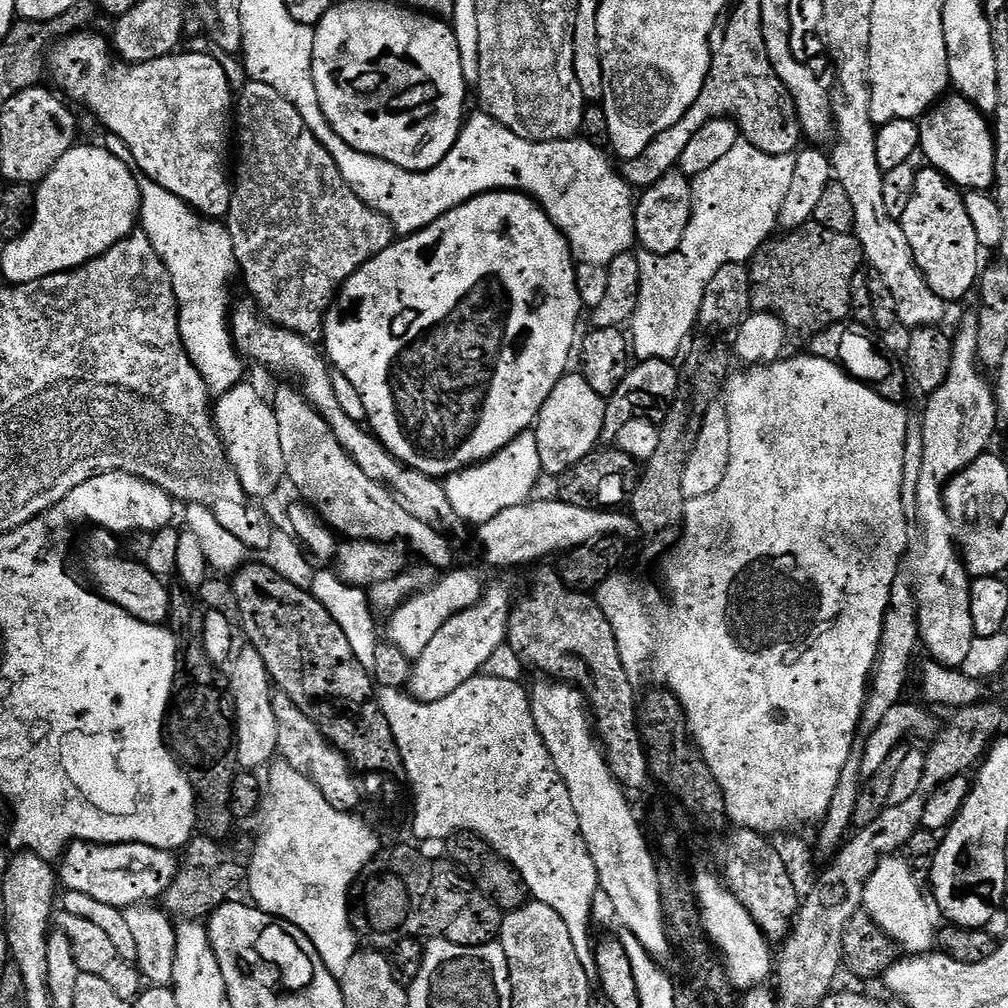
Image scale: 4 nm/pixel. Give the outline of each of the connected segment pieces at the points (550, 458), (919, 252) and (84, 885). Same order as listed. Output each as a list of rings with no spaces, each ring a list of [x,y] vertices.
[[[566,374],[550,390],[550,398],[536,417],[534,431],[538,442],[540,467],[552,478],[558,478],[574,462],[586,458],[601,443],[603,419],[606,416],[605,397],[596,393],[594,386],[579,374]]]
[[[924,166],[924,169],[921,167],[916,173],[912,197],[906,206],[904,217],[899,220],[920,273],[926,278],[933,294],[946,302],[962,299],[971,288],[973,291],[982,275],[982,247],[964,199],[943,172]]]
[[[72,841],[61,853],[56,873],[67,891],[88,894],[95,901],[123,910],[161,899],[177,876],[179,861],[173,852],[142,843],[101,845]]]

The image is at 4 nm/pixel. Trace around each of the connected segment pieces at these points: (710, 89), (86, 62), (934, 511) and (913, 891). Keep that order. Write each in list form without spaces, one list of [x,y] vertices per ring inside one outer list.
[[[762,10],[755,12],[750,21],[752,32],[745,32],[745,26],[743,18],[735,17],[730,22],[730,30],[721,33],[713,31],[710,41],[712,61],[708,66],[708,77],[696,101],[682,114],[678,122],[674,122],[674,126],[655,136],[646,150],[638,154],[638,158],[623,161],[623,178],[633,189],[649,188],[654,182],[658,182],[658,178],[673,171],[679,165],[682,150],[686,150],[690,138],[694,138],[694,134],[698,134],[698,130],[702,130],[702,126],[706,126],[706,122],[711,120],[731,118],[747,143],[771,156],[786,156],[801,147],[800,119],[792,95],[777,78],[766,54],[762,34]]]
[[[83,30],[65,36],[51,49],[46,68],[57,84],[55,87],[69,101],[85,104],[128,147],[131,163],[137,169],[140,167],[151,183],[162,186],[205,218],[227,217],[233,186],[230,156],[228,160],[228,131],[234,128],[234,88],[232,92],[227,70],[214,57],[204,52],[180,50],[171,56],[141,64],[117,62],[105,37],[103,40],[92,30]]]
[[[970,314],[964,320],[964,325],[960,328],[960,333],[955,333],[954,343],[952,346],[952,361],[950,362],[950,374],[946,378],[946,382],[942,382],[942,386],[938,386],[936,392],[931,393],[927,397],[928,405],[924,408],[924,429],[920,432],[920,444],[924,449],[920,452],[920,473],[916,476],[916,516],[914,512],[914,520],[920,523],[920,536],[924,539],[924,545],[920,548],[920,565],[916,568],[916,578],[914,577],[914,589],[917,604],[917,622],[919,624],[919,639],[922,641],[922,648],[929,652],[931,659],[937,664],[943,664],[946,668],[959,669],[966,660],[966,654],[970,651],[973,637],[976,636],[974,630],[974,618],[970,618],[970,594],[972,593],[972,580],[969,577],[968,569],[964,567],[963,559],[958,551],[956,543],[956,531],[952,528],[952,523],[948,517],[948,511],[944,505],[944,489],[948,483],[955,478],[966,466],[970,466],[980,456],[985,455],[989,451],[988,443],[992,440],[992,435],[996,432],[998,426],[996,394],[993,385],[988,382],[987,375],[978,367],[976,358],[976,347],[978,346],[979,330],[977,328],[977,317]]]
[[[896,854],[883,857],[868,880],[865,880],[862,908],[868,917],[896,943],[897,949],[904,951],[905,948],[905,953],[908,954],[928,954],[934,948],[933,909],[930,907],[926,892],[924,897],[924,892],[916,881],[917,873],[913,865],[907,859],[899,860],[900,858]]]

